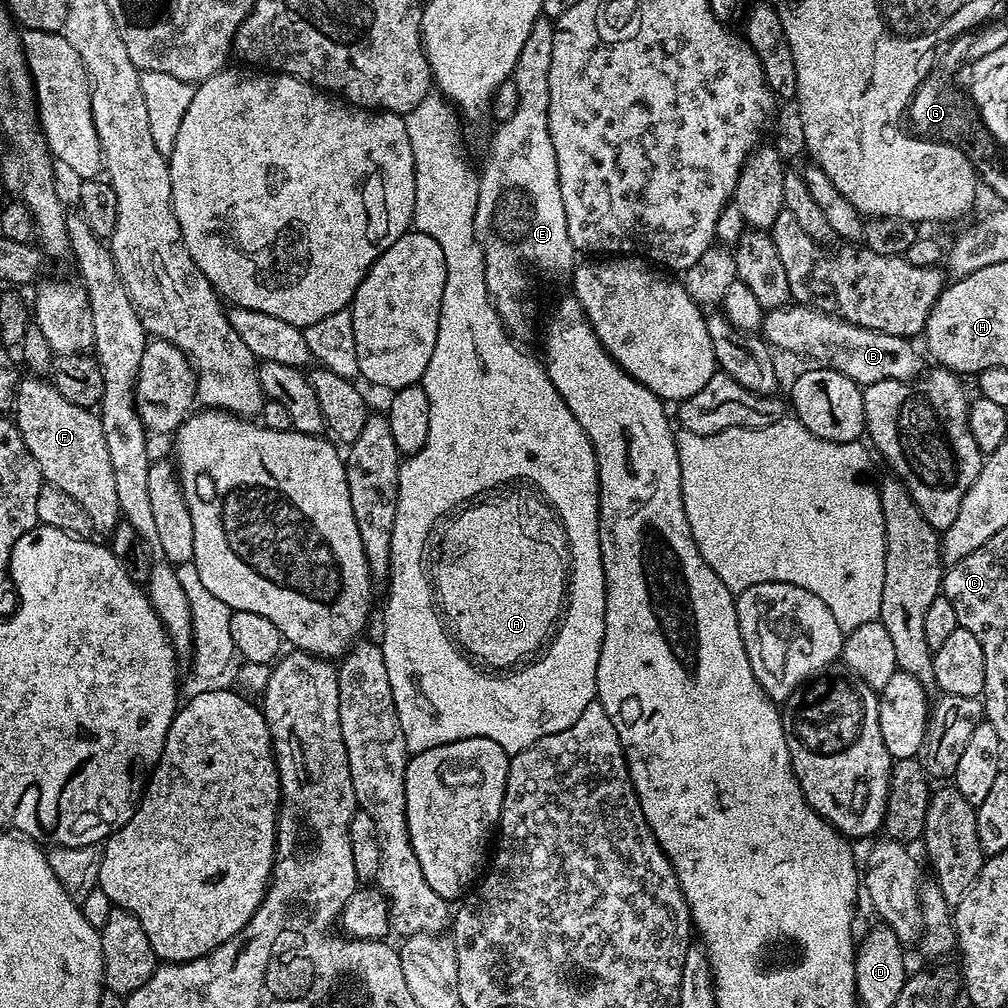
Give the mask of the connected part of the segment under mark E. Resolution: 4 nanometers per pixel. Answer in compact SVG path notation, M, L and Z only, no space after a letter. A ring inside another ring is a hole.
M541 18L534 22L530 38L518 54L514 79L518 90L518 108L508 120L495 126L496 133L488 144L488 157L484 169L479 169L478 206L474 214L474 230L484 255L486 290L496 308L498 318L504 323L509 336L517 342L525 342L537 335L536 300L532 297L532 283L536 276L564 276L573 271L578 260L576 247L570 242L566 230L566 206L562 206L562 190L558 186L558 162L554 158L554 142L550 142L548 111L550 110L550 58L554 58L554 24Z

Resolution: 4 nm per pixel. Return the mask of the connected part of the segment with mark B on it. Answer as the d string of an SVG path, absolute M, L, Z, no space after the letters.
M802 304L774 308L764 313L763 339L773 349L793 352L796 356L809 356L809 361L825 368L833 368L846 374L861 386L887 380L914 380L925 371L925 357L906 336L882 334L869 328L859 328L849 320L841 320L829 312L806 308Z

